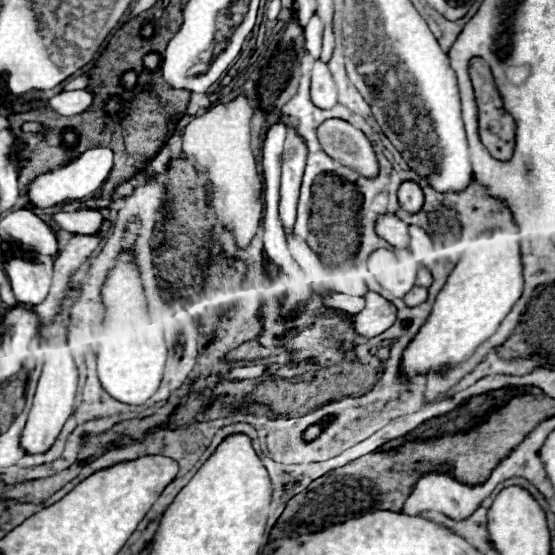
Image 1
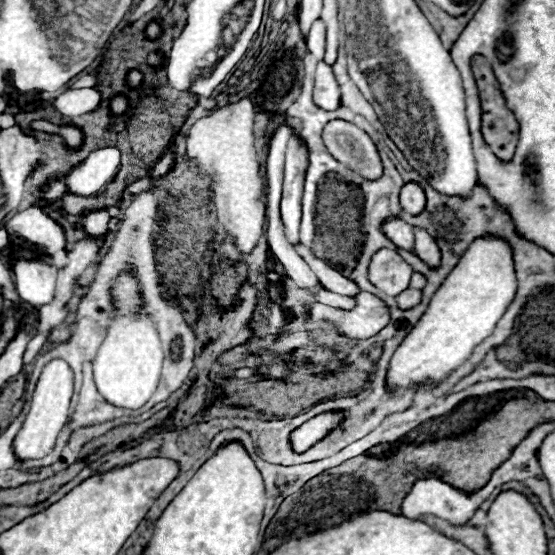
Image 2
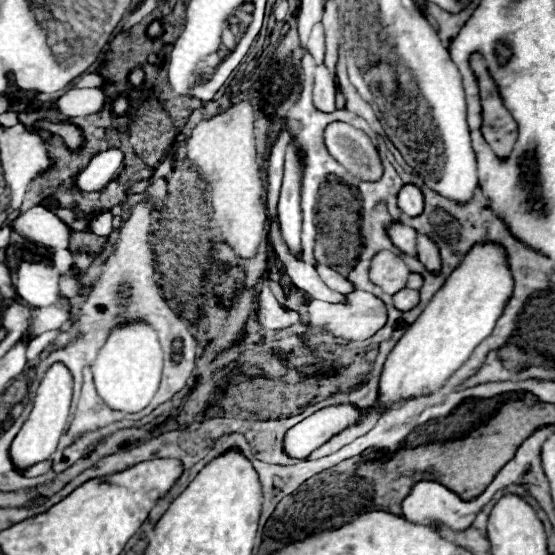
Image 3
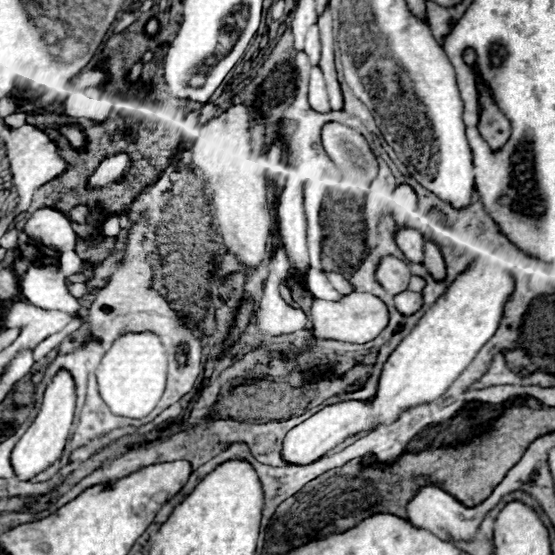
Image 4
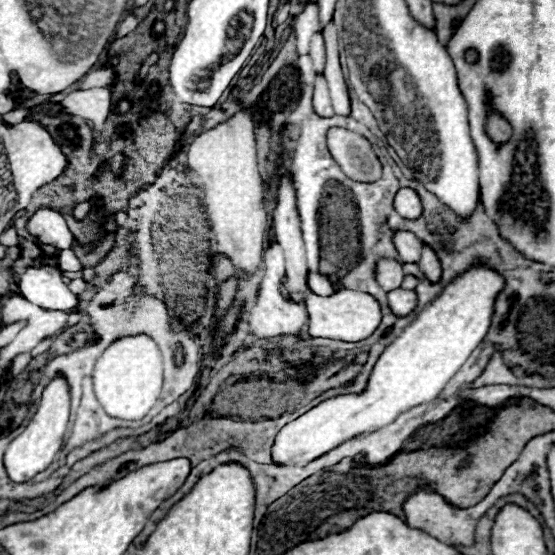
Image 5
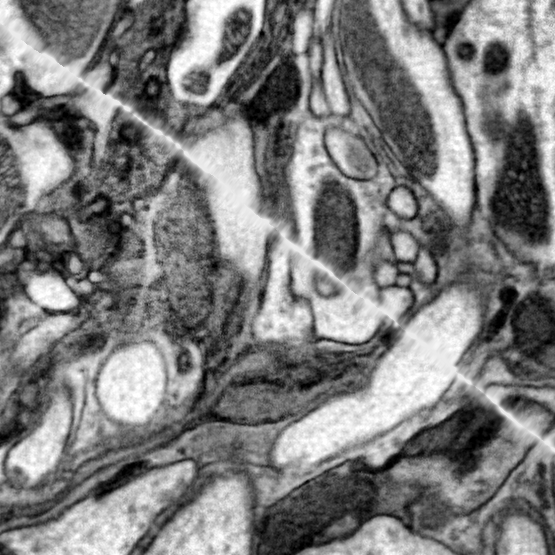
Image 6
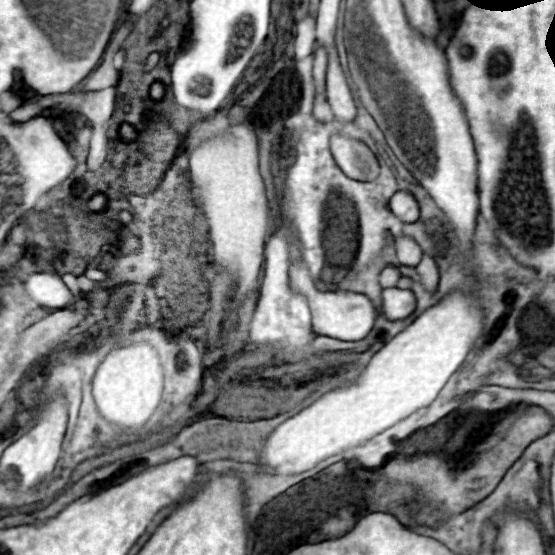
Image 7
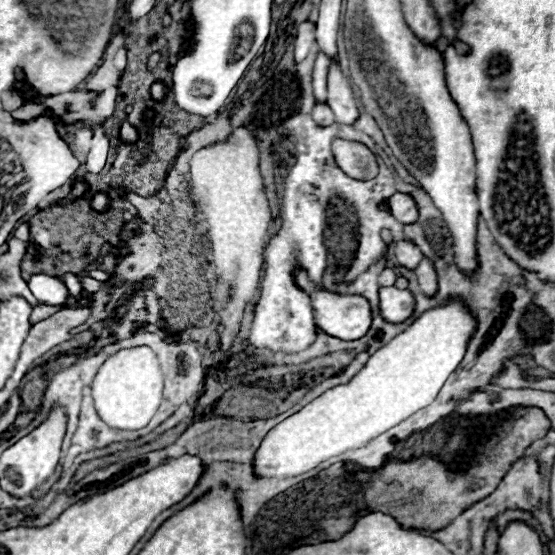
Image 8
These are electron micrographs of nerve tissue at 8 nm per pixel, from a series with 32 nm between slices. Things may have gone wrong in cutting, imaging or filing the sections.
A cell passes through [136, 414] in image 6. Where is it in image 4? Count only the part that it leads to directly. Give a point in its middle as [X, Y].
[131, 379]

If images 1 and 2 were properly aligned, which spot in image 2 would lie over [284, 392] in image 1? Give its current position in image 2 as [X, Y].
[280, 393]

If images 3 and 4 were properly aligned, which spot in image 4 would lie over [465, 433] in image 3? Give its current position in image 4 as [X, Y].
[469, 435]

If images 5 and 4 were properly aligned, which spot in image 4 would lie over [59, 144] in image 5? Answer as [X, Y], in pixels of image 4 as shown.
[63, 146]

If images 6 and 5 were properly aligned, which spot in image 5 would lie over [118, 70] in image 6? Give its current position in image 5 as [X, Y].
[121, 72]

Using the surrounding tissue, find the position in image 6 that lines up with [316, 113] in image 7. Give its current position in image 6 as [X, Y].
[313, 110]

